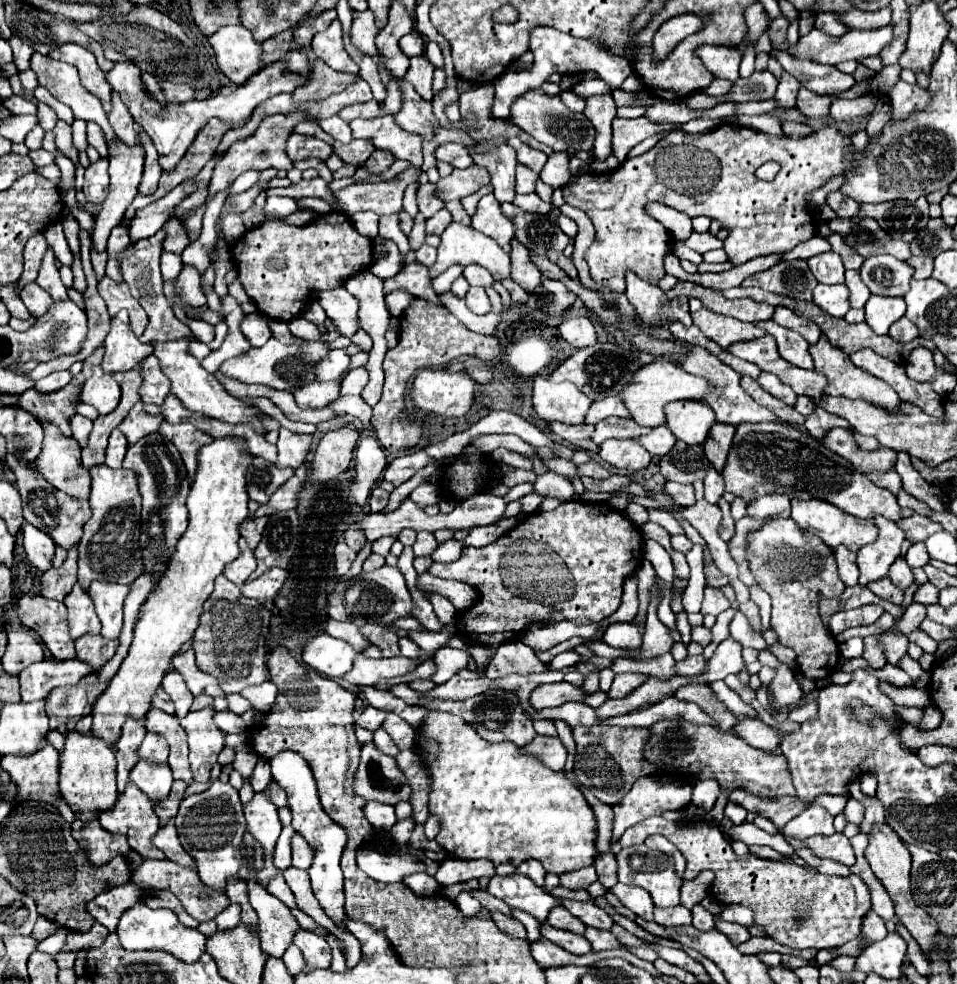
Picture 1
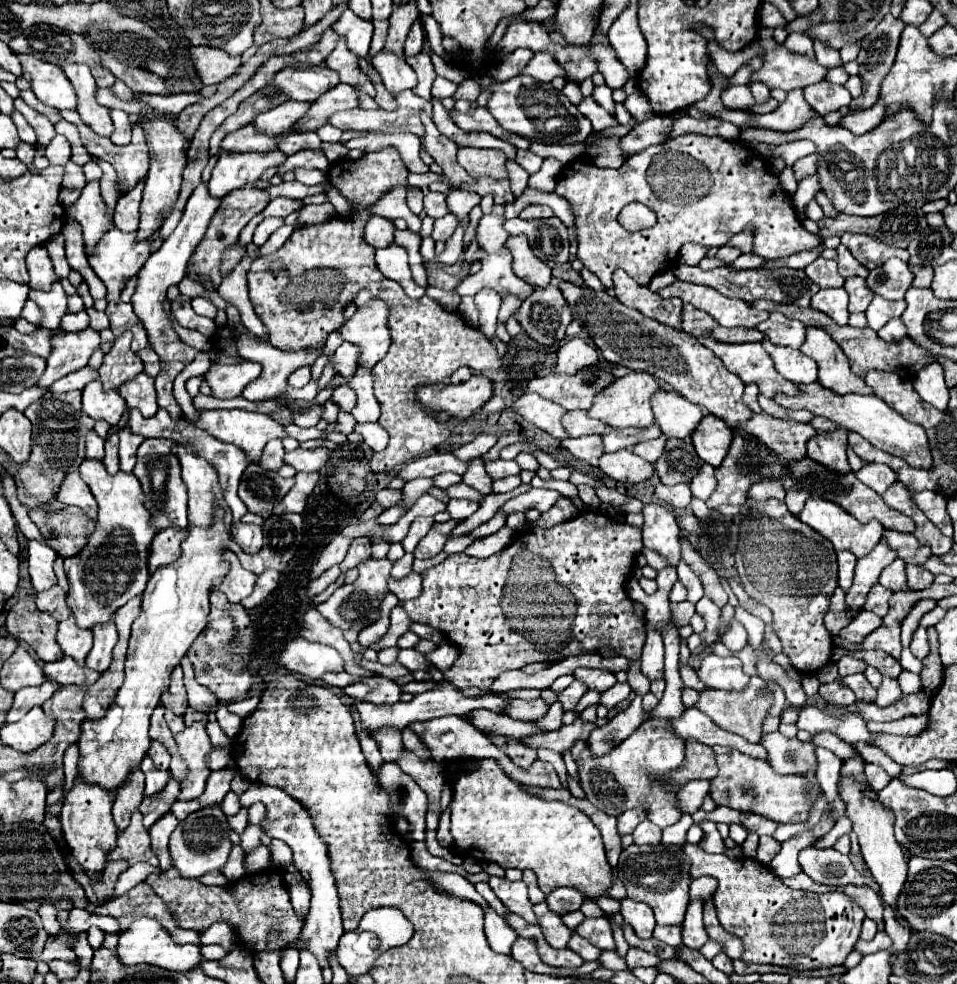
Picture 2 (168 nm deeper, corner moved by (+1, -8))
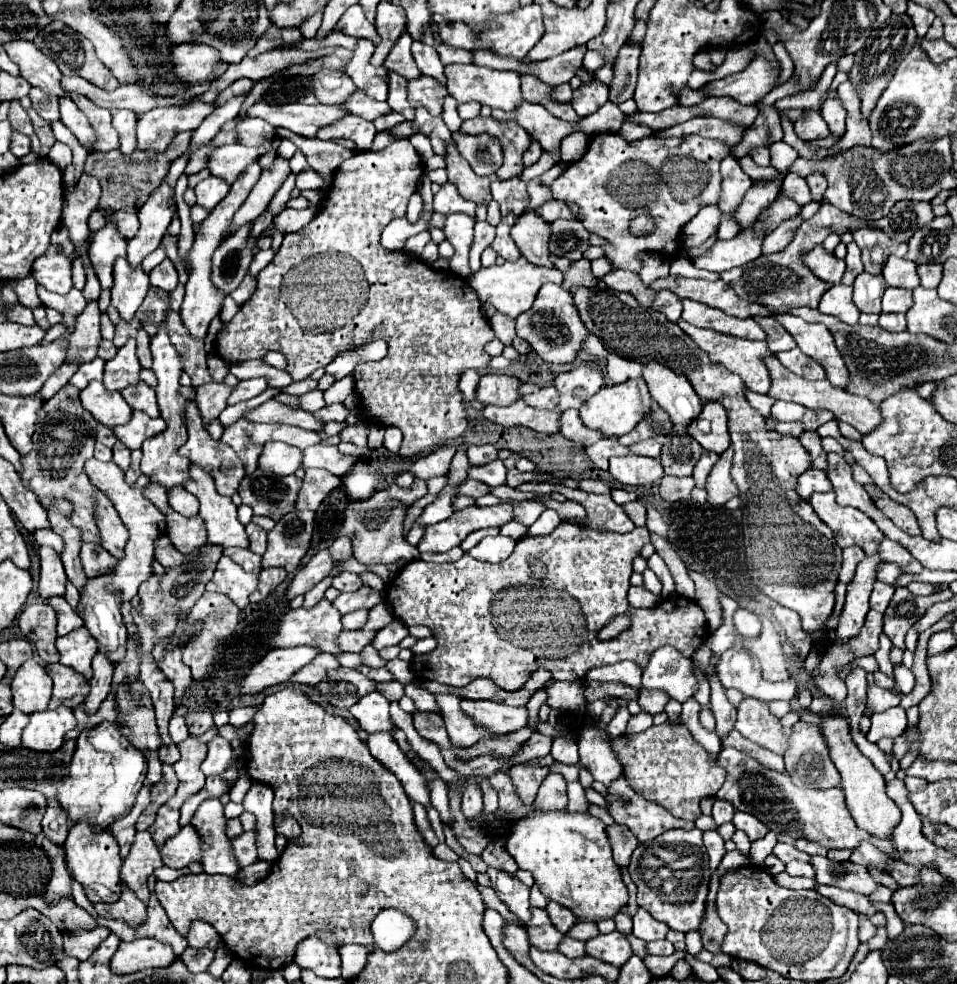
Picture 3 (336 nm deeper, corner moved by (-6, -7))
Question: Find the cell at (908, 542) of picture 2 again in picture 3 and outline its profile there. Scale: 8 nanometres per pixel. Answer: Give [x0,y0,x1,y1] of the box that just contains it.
[878,538,922,574]

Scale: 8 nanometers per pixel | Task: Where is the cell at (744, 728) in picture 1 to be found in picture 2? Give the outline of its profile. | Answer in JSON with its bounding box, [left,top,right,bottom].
[761,731,817,775]

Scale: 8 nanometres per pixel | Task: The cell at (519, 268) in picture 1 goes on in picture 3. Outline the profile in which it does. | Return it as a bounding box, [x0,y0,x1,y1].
[512,212,550,268]

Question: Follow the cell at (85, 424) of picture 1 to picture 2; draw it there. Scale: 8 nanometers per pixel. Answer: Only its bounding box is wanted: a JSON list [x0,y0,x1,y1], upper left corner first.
[87,431,105,459]

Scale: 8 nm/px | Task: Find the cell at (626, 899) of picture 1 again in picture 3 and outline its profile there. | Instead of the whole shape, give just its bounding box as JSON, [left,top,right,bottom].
[632,908,670,940]

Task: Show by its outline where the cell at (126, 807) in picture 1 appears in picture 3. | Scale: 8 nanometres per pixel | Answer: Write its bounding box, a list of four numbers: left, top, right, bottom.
[120,830,164,902]

